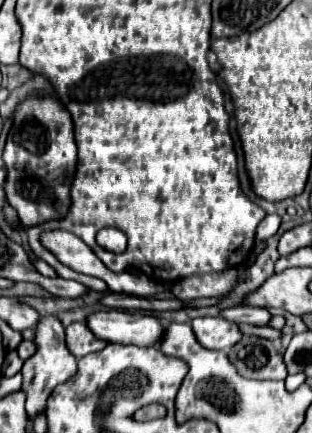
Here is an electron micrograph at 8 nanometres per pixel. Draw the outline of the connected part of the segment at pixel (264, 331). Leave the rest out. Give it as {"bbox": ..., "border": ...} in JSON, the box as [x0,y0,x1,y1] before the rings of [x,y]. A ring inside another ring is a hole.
{"bbox":[239,324,282,340],"border":[[[241,324],[239,325],[239,327],[244,334],[246,333],[254,334],[269,340],[277,340],[281,339],[282,337],[281,330],[277,330],[267,326],[254,326],[249,324]]]}

